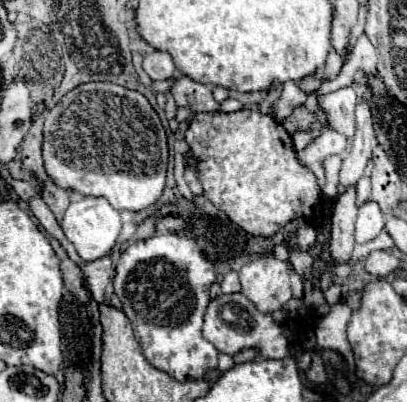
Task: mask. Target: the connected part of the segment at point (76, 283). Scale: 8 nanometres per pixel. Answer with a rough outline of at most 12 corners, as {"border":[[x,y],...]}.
{"border":[[46,234],[60,258],[66,288],[88,302],[90,292],[84,286],[84,272],[68,258],[60,242]]}

